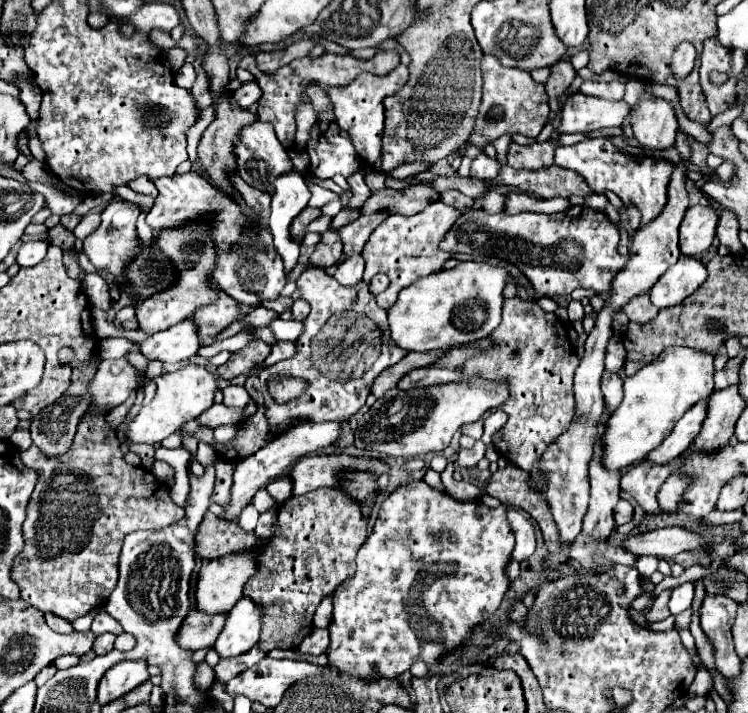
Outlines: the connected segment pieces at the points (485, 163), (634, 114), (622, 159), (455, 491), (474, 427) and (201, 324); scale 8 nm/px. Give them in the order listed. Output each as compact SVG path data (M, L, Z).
M479 154L473 164L471 164L471 176L479 180L493 180L499 172L499 162L497 158L489 158L487 154Z
M647 98L631 110L631 128L635 140L647 150L665 150L675 144L677 118L667 100Z
M587 138L573 146L561 146L555 150L555 164L581 174L587 184L599 194L603 190L615 192L621 198L623 208L635 206L643 216L643 226L653 222L667 204L667 186L671 180L673 164L667 160L657 162L653 158L637 158L623 154L613 146L609 138Z
M449 461L445 472L441 474L441 480L443 480L443 486L445 486L445 492L449 496L455 496L459 500L477 500L481 498L481 490L475 486L475 484L469 484L469 482L455 482L453 480L453 462Z
M479 418L477 422L463 426L463 428L461 428L461 434L467 434L467 436L471 436L473 440L479 440L479 438L483 436L483 420L485 420L485 418Z
M219 292L213 304L195 310L191 318L199 330L199 346L209 346L215 342L215 336L219 332L241 320L241 310L239 302L235 302L225 292Z

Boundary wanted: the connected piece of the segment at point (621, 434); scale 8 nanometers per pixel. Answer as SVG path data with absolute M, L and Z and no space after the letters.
M687 348L663 350L663 354L643 366L635 376L623 380L623 402L609 416L605 434L601 436L601 462L607 470L621 470L639 464L663 438L673 430L675 422L699 400L713 394L713 358L709 354L695 354Z

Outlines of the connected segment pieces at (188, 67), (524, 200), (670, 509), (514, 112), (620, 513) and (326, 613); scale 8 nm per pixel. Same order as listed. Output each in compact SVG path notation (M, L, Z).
M185 62L185 64L181 66L181 70L177 72L177 76L179 76L179 78L175 78L175 84L189 90L189 88L193 86L193 82L195 82L195 68L193 68L193 64L191 64L191 62Z
M507 194L507 214L519 214L519 212L563 212L569 208L569 200L565 198L537 198L537 196L527 196L527 194Z
M671 474L659 488L657 492L657 502L663 514L673 516L679 512L679 502L683 500L683 494L689 486L689 478L679 476L679 474Z
M491 54L483 56L481 72L483 72L483 104L477 116L477 126L471 136L471 142L483 148L485 144L493 142L503 134L523 134L535 138L545 126L549 116L547 104L549 98L545 92L545 84L535 82L527 70L499 66L499 60L491 58Z
M621 500L615 506L615 522L625 524L625 522L631 522L631 520L633 520L633 506L627 500Z
M327 596L325 602L321 602L313 614L313 626L327 628L329 620L331 620L331 612L333 612L333 600L331 600L331 596Z

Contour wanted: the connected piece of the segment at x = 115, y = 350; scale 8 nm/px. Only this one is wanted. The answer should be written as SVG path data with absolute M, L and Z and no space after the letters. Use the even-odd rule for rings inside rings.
M105 338L101 342L101 358L123 358L131 346L135 344L125 338Z

